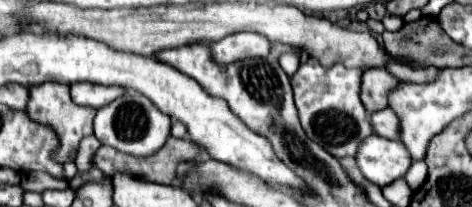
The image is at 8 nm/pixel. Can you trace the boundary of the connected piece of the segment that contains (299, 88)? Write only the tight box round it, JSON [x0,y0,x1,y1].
[290,58,372,158]

